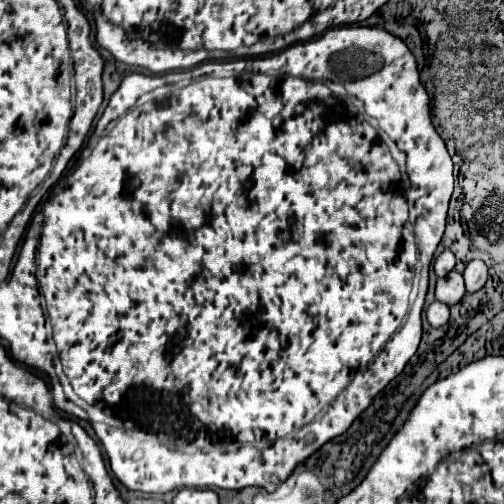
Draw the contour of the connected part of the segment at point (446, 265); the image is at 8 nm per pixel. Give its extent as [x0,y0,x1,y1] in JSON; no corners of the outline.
[434,249,456,277]

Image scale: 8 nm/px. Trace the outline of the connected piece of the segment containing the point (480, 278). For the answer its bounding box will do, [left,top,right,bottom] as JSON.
[464,259,488,293]

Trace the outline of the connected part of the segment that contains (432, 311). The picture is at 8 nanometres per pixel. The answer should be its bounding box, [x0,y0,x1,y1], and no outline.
[426,301,450,327]

